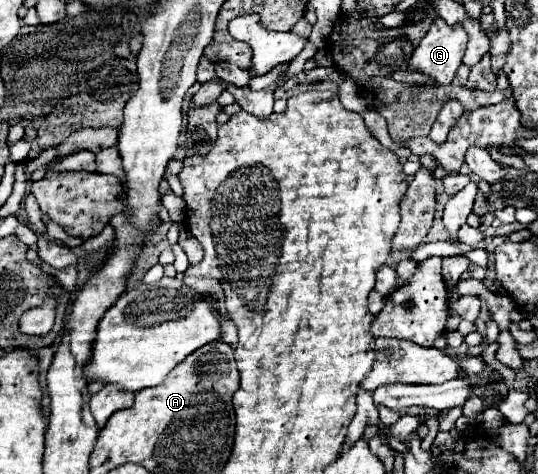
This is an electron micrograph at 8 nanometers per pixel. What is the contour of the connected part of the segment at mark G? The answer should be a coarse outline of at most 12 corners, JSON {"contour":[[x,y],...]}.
{"contour":[[437,16],[411,70],[449,84],[461,66],[465,28]]}

